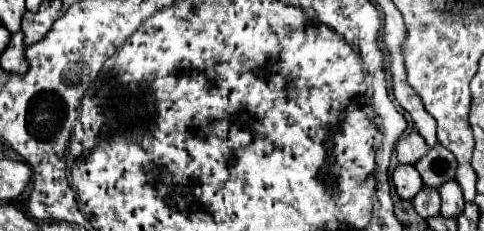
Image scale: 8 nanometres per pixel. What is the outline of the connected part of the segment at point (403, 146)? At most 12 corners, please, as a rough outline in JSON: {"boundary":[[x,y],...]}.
{"boundary":[[413,128],[399,140],[399,164],[417,164],[429,146]]}

